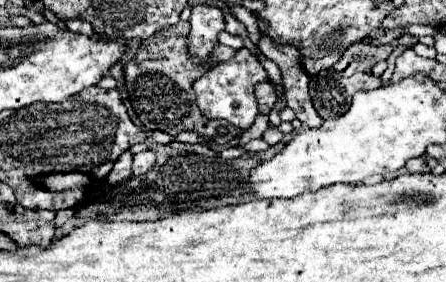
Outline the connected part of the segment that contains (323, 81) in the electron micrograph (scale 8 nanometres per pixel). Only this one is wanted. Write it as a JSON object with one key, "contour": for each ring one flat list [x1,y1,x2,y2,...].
{"contour":[[335,69,321,71,309,83,311,99,321,119,337,119,349,109,351,97,357,91,377,87,381,87,381,79,375,79,369,73,355,73,353,77,341,77]]}

